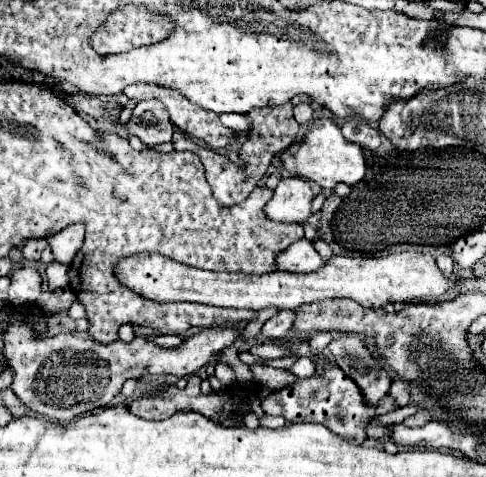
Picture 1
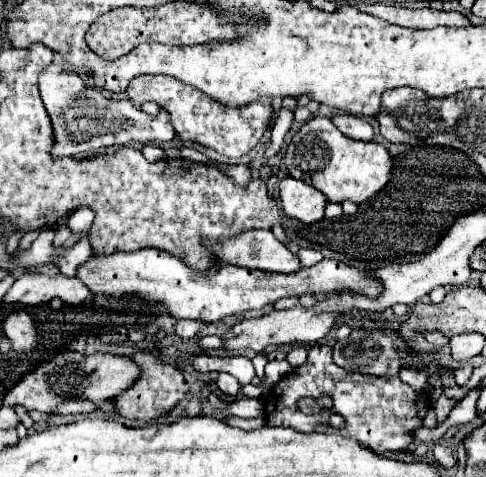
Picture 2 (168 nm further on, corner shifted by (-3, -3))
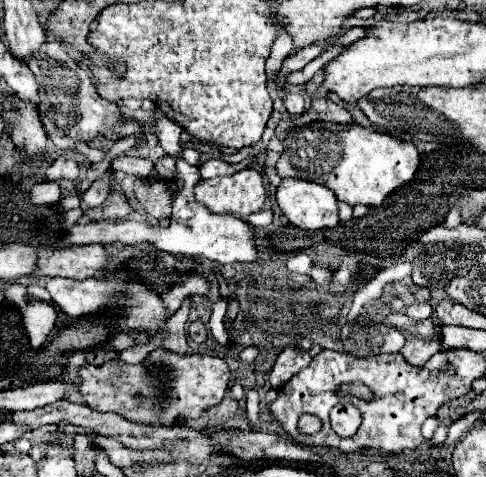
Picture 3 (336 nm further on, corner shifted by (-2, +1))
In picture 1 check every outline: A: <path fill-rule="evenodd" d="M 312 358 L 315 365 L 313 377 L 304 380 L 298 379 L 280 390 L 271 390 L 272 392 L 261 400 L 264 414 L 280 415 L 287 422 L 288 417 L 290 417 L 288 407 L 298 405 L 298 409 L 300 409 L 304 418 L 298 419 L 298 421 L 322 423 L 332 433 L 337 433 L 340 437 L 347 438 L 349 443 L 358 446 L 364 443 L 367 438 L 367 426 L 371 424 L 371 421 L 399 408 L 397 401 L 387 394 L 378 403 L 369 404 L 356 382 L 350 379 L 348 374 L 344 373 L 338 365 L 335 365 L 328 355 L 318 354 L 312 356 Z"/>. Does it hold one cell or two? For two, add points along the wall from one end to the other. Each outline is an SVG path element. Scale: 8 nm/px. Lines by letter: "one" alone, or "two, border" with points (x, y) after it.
A: one

